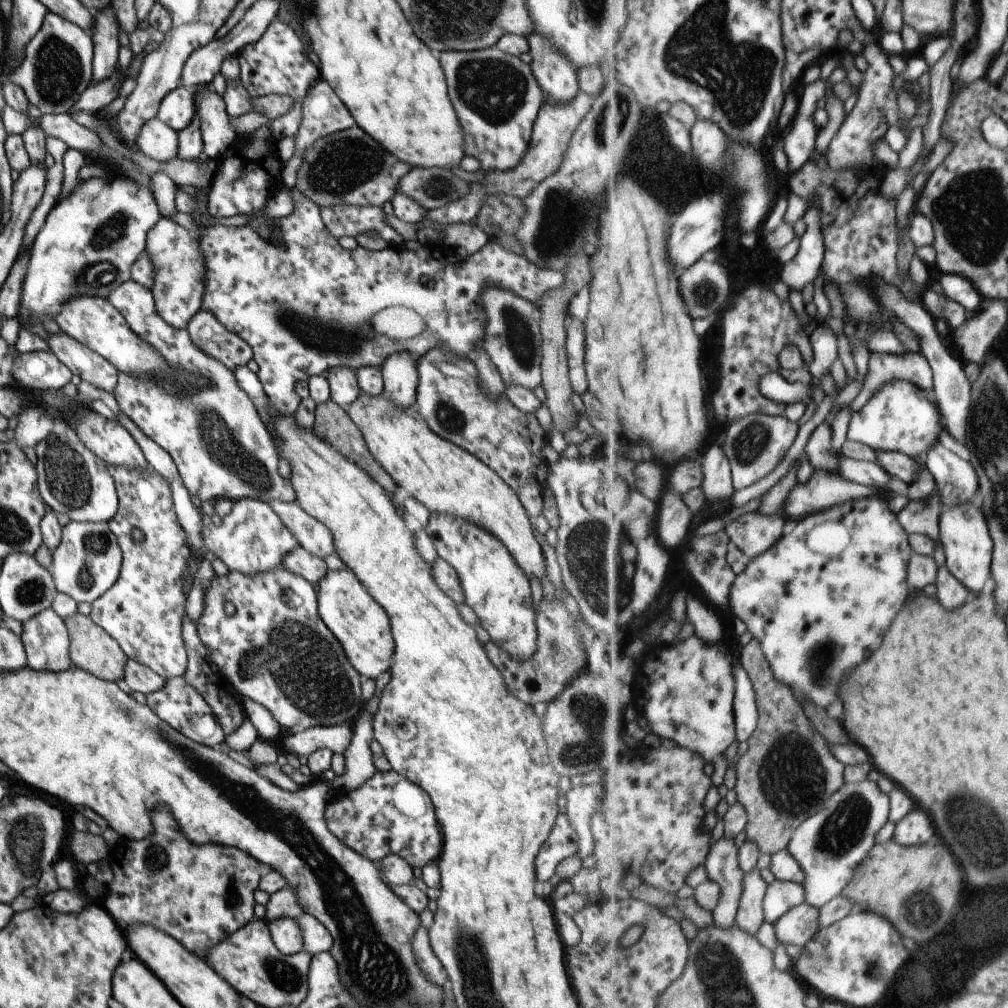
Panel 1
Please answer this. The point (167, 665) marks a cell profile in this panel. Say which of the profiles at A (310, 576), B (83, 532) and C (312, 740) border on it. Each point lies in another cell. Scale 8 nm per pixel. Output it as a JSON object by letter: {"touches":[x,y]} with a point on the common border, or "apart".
{"A":"apart","B":{"touches":[119,562]},"C":"apart"}

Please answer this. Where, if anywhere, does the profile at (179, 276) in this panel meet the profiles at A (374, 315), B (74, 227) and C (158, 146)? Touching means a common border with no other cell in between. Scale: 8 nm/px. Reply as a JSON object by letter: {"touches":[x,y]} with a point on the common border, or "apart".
{"A":{"touches":[204,273]},"B":{"touches":[146,233]},"C":"apart"}

